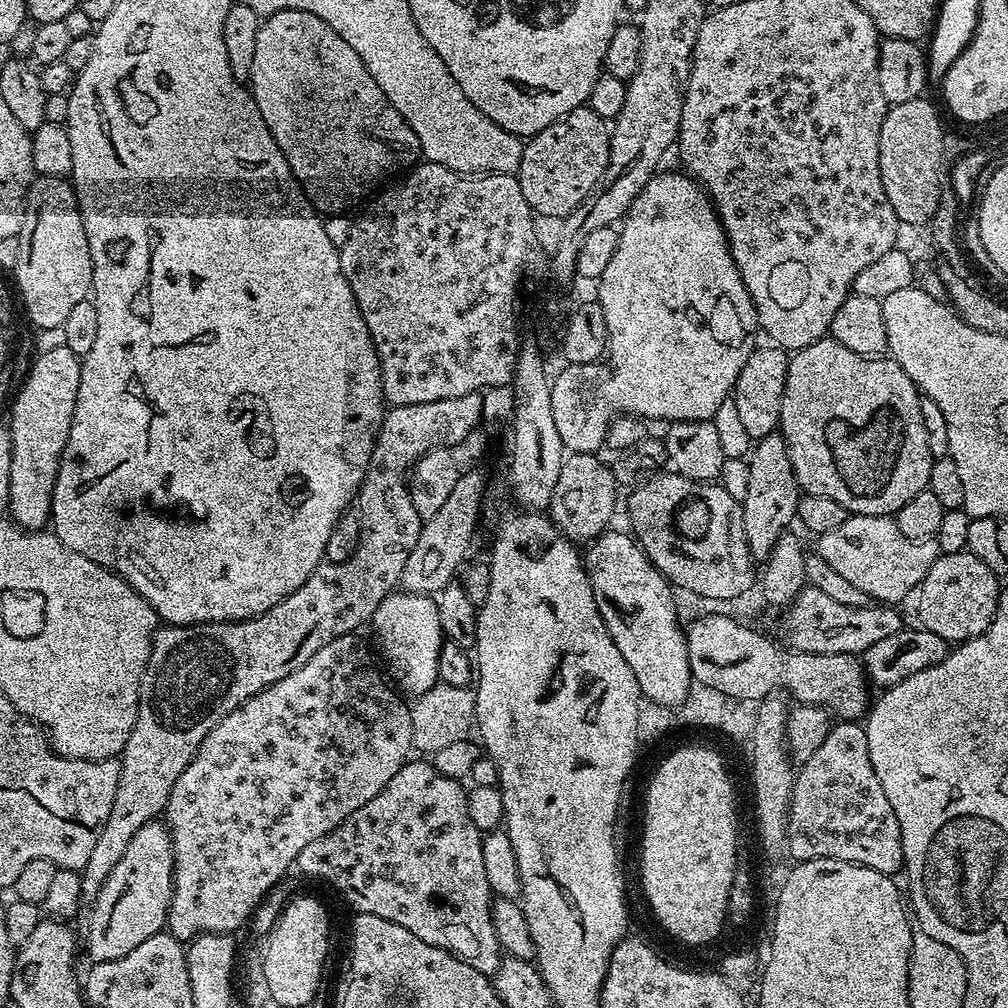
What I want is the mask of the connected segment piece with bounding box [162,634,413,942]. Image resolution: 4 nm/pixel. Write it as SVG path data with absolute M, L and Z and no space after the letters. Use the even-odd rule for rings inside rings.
M349 634L326 642L322 650L318 650L305 664L286 674L286 678L274 682L233 712L228 712L226 718L222 718L222 722L218 722L218 726L214 726L214 730L206 734L202 746L198 746L186 770L178 774L178 782L174 782L168 804L162 813L172 833L174 870L172 901L166 928L174 939L191 942L206 932L236 934L251 918L252 911L263 902L264 895L287 874L288 867L291 869L295 865L298 854L302 854L302 846L310 846L310 842L322 838L322 834L330 834L330 830L340 825L351 812L358 810L358 806L366 806L366 802L370 802L370 798L374 798L374 794L378 794L378 790L382 790L382 786L386 786L386 782L390 782L390 778L394 778L394 774L398 774L398 770L402 770L402 766L408 763L413 751L411 707L406 703L405 697L389 683L385 673L376 669L367 646L358 637L359 635Z

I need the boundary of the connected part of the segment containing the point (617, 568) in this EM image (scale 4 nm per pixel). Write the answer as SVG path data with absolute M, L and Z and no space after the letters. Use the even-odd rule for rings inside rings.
M612 531L601 532L587 545L588 553L585 551L582 556L588 581L594 590L598 614L602 614L602 622L606 622L610 638L614 638L614 646L618 646L622 658L626 658L626 663L630 665L630 670L634 670L641 697L675 709L686 698L694 681L688 657L688 637L682 624L680 628L680 620L676 617L676 604L672 601L673 585L669 584L668 578L652 565L643 548L627 531Z

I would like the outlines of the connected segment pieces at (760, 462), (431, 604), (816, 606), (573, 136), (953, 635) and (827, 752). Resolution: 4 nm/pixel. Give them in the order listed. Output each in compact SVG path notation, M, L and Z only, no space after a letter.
M779 434L764 436L755 441L748 460L750 466L750 487L743 500L746 542L756 562L767 560L774 550L774 542L796 520L796 503L800 501L801 491L796 483L794 466L790 462L788 447L784 437Z
M403 590L393 591L372 615L370 628L376 631L380 652L388 663L387 675L395 681L401 693L415 698L436 685L438 654L446 642L446 637L436 613L436 601L431 595Z
M811 586L800 589L800 593L787 605L788 617L784 620L784 636L787 647L797 652L813 652L814 654L863 654L874 642L882 642L882 638L890 638L902 630L900 616L892 606L869 606L851 608L842 602L834 602L834 598Z
M590 107L576 108L570 114L562 117L561 120L556 120L550 126L546 126L546 130L527 137L518 169L522 194L537 217L560 216L559 218L566 218L597 191L598 185L605 179L609 158L609 121L594 114L594 110Z
M945 552L930 566L926 578L918 589L920 596L919 623L928 632L938 634L938 638L949 642L963 642L982 634L996 616L1000 601L1001 581L974 554Z
M855 721L835 723L823 739L822 746L818 746L818 750L810 754L805 764L799 765L792 781L792 805L788 807L786 852L796 862L841 860L878 870L883 876L895 877L896 871L904 868L898 818L890 807L890 802L886 802L886 790L882 790L882 782L878 782L878 774L874 774L874 766L870 762L870 746L866 746L863 725Z

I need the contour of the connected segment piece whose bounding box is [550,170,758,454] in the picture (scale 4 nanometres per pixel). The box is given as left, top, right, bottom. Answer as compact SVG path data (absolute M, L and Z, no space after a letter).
M657 171L646 182L646 186L634 198L634 202L622 217L622 223L618 231L618 250L614 250L614 258L610 258L606 270L602 270L598 283L595 285L595 299L602 306L602 314L606 318L606 330L608 331L608 351L603 362L590 364L568 364L560 373L555 373L552 380L552 393L550 402L554 406L554 426L558 426L558 438L562 438L565 449L569 453L590 452L599 453L605 447L604 439L608 428L617 416L631 414L643 418L645 421L664 420L711 420L716 415L718 406L729 399L730 393L736 386L738 374L742 374L742 366L746 358L750 358L753 348L757 347L758 325L756 323L756 307L742 282L742 274L732 257L732 251L728 249L728 239L724 233L724 227L720 224L720 217L708 195L691 176L683 171L664 172Z

